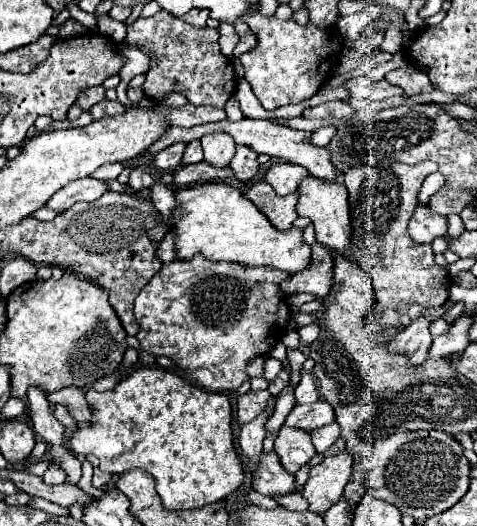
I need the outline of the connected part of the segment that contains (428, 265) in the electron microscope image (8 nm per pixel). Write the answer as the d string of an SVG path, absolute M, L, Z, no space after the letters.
M422 161L416 165L390 163L388 167L350 167L344 171L344 183L350 193L350 221L352 221L352 245L354 255L362 269L374 281L378 309L394 307L402 319L402 327L410 323L408 305L420 303L424 307L440 307L448 301L450 275L438 267L430 245L416 247L412 243L406 225L414 207L418 207L416 195L430 173L436 172L434 161Z

